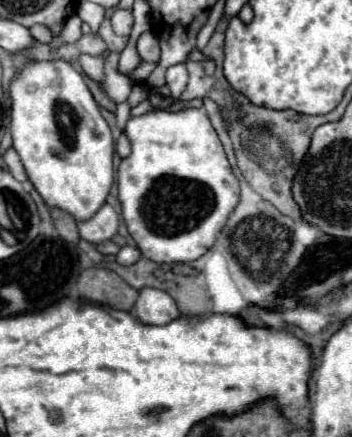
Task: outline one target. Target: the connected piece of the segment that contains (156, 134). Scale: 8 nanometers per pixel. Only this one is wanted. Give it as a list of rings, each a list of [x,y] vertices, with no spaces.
[[[199,108],[151,110],[141,116],[131,116],[125,134],[131,140],[131,154],[121,160],[117,184],[121,214],[137,248],[145,258],[159,264],[201,258],[215,244],[217,234],[239,202],[239,180],[229,166],[209,116]]]

